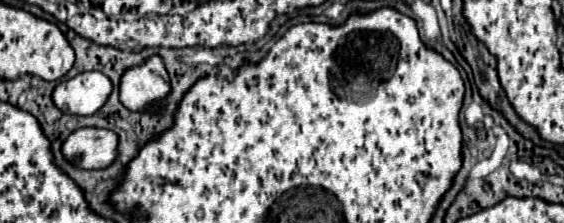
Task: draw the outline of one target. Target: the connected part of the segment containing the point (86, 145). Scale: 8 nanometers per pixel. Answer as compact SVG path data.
M79 128L67 136L61 152L77 168L107 168L117 156L117 134L103 128Z

